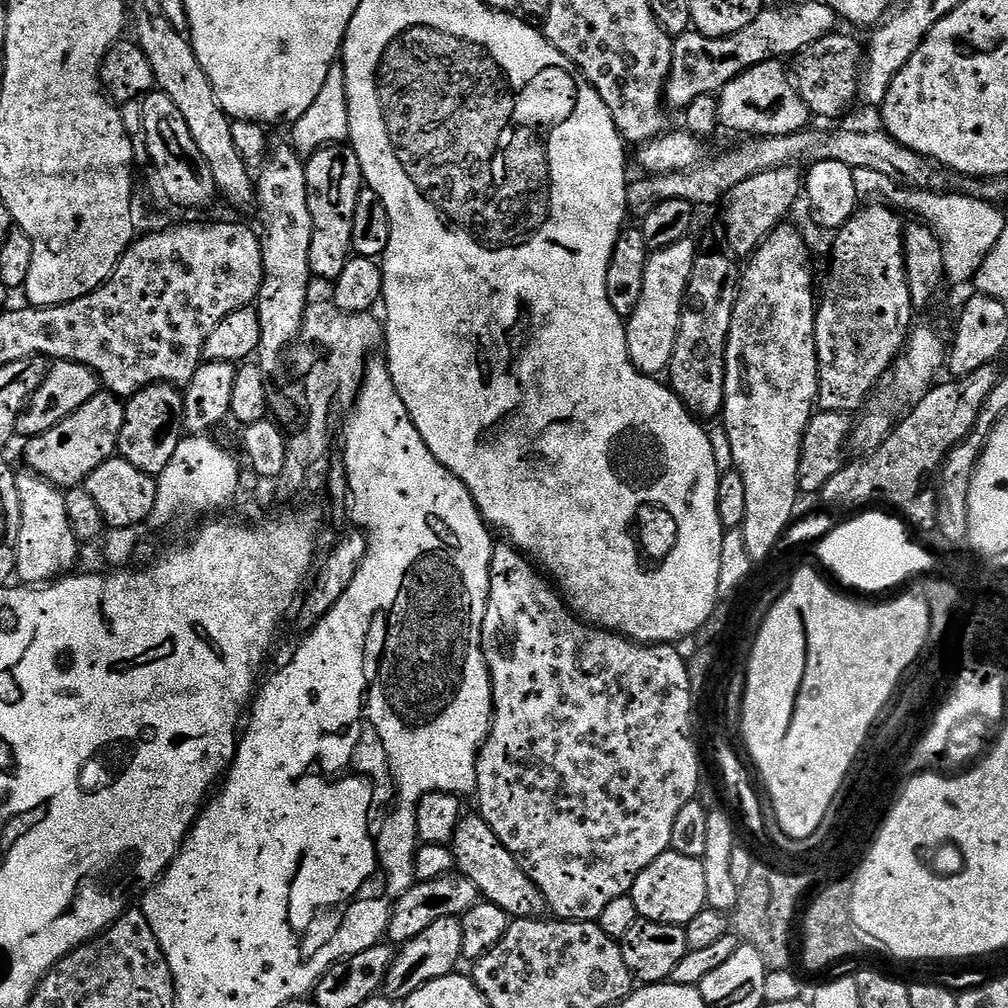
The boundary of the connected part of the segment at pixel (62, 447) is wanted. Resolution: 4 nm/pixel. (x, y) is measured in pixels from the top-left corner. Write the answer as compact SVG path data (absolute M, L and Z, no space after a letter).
M101 390L97 396L90 398L90 402L86 402L86 406L74 410L70 418L58 422L54 430L46 430L46 434L31 437L27 441L27 467L61 490L81 487L90 474L102 466L102 462L117 455L116 443L124 421L124 405L121 397Z

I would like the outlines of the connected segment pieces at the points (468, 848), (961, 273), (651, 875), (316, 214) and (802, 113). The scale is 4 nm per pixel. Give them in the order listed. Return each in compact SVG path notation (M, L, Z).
M468 814L461 819L456 833L452 835L450 849L459 872L470 878L474 886L478 886L481 897L487 903L506 910L509 918L538 920L548 912L548 903L542 890L534 886L534 882L522 870L516 856L510 854L510 850L506 850L502 842L498 842L498 834L494 834L494 830L490 830L488 823L478 814Z
M854 168L852 173L854 190L858 190L861 201L883 202L897 213L917 212L920 215L917 217L940 239L944 251L944 275L949 285L971 285L975 281L982 262L986 262L1006 226L997 205L989 204L987 200L973 200L971 196L956 190L921 190L902 186L901 181L886 178L886 174L878 174L878 170Z
M666 851L654 858L654 862L650 862L642 874L638 874L630 895L640 919L686 925L690 918L694 918L694 914L701 912L707 905L706 875L702 859L695 860L686 858L686 854Z
M334 144L313 152L307 157L304 169L310 219L314 222L310 242L310 270L317 281L334 282L353 255L354 206L358 206L360 189L365 187L362 166L350 146Z
M773 58L746 70L738 78L734 78L718 94L720 105L718 114L720 115L720 128L729 128L732 132L745 132L745 137L759 138L761 136L785 136L795 132L805 131L809 127L810 113L806 102L796 93L796 87L789 79L790 72L785 61L780 58Z

